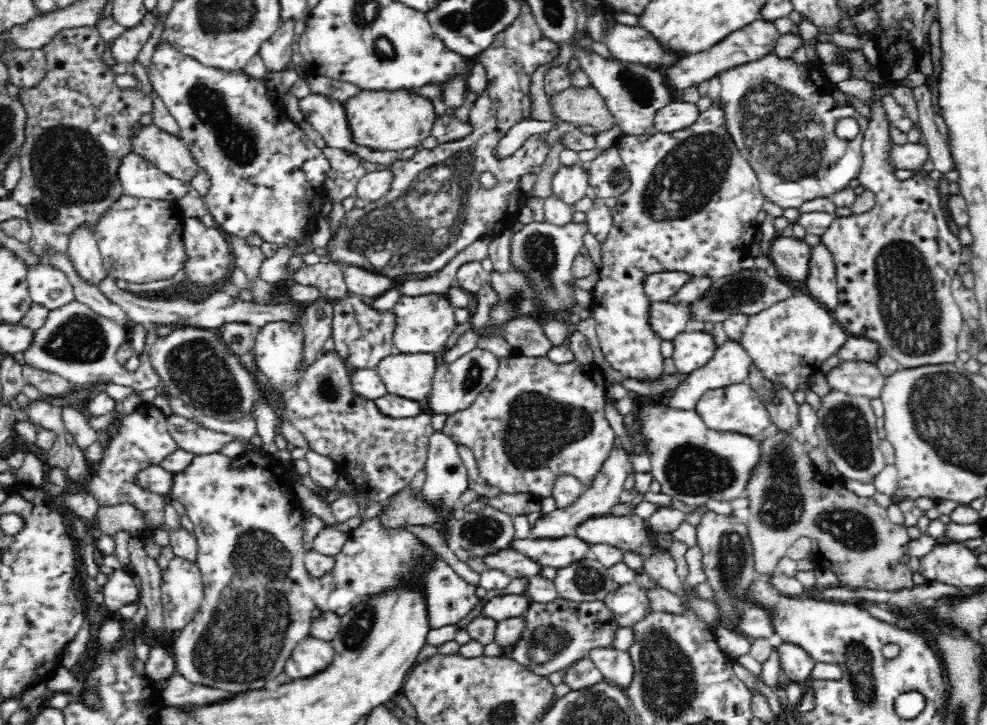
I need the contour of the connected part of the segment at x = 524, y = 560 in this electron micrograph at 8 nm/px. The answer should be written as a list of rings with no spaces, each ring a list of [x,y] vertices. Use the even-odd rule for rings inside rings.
[[[500,550],[495,554],[482,557],[488,569],[496,569],[508,574],[511,579],[525,578],[530,579],[540,575],[541,567],[526,556],[514,550]]]

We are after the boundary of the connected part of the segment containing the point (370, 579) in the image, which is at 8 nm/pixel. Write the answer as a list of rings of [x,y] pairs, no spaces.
[[[248,447],[247,451],[242,455],[234,458],[224,456],[219,452],[204,455],[194,455],[190,460],[190,464],[180,472],[172,474],[172,486],[170,486],[170,498],[176,498],[186,507],[186,514],[194,524],[194,537],[197,543],[196,564],[201,570],[201,578],[204,586],[204,597],[200,604],[200,609],[195,618],[180,632],[173,640],[172,652],[175,662],[175,670],[178,675],[182,675],[186,680],[193,684],[202,684],[210,688],[216,688],[223,692],[232,692],[234,695],[238,693],[248,693],[252,690],[264,688],[267,682],[274,680],[284,670],[287,658],[292,654],[292,651],[309,636],[309,627],[312,621],[312,612],[314,609],[320,611],[334,612],[342,617],[348,614],[350,610],[358,604],[362,604],[368,599],[373,599],[376,596],[386,596],[392,594],[398,588],[409,588],[409,592],[423,592],[424,607],[427,610],[427,627],[429,630],[436,630],[446,625],[457,624],[467,617],[479,602],[477,597],[478,585],[468,584],[463,580],[446,562],[432,562],[430,570],[426,570],[420,576],[420,568],[428,568],[428,565],[420,565],[420,539],[417,539],[412,532],[400,528],[389,528],[383,526],[383,520],[380,515],[370,520],[362,521],[361,524],[349,532],[346,543],[339,554],[336,554],[334,567],[328,574],[327,578],[316,578],[312,580],[304,565],[306,550],[303,548],[302,534],[304,534],[304,517],[303,507],[300,499],[294,495],[293,486],[294,479],[288,476],[288,466],[277,461],[273,456],[261,451]]]

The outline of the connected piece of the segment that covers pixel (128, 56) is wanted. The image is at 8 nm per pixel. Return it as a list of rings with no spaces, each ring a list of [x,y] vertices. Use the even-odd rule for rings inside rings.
[[[151,12],[143,18],[143,23],[138,27],[126,29],[112,44],[112,56],[118,62],[118,66],[130,66],[136,61],[141,48],[148,41],[155,24],[164,18],[157,19]]]

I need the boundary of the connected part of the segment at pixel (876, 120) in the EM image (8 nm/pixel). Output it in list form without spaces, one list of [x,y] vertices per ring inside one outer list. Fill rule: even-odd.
[[[885,84],[876,85],[874,102],[870,106],[872,118],[864,132],[863,161],[858,180],[873,191],[876,204],[862,214],[837,217],[821,236],[821,242],[830,251],[835,262],[838,304],[832,315],[839,325],[854,337],[865,337],[879,344],[883,354],[892,357],[902,369],[935,364],[956,363],[956,340],[964,326],[963,316],[951,293],[951,280],[961,264],[961,244],[951,231],[942,210],[936,186],[930,186],[922,175],[898,180],[891,162],[894,143],[890,138],[890,121],[884,109]]]

